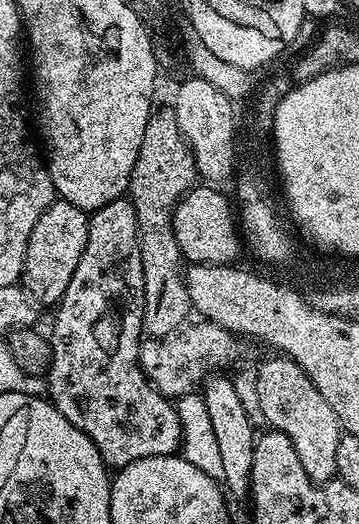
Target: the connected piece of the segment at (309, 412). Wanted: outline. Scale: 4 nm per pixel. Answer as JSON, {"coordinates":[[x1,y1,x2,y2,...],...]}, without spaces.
{"coordinates":[[273,355,270,361,256,366,259,407,263,407,266,422,272,428,285,433,303,463,303,471,316,483,332,481,337,477,335,457,339,452,339,439,343,430,335,411,327,404,327,399,319,395,319,387,288,355]]}

